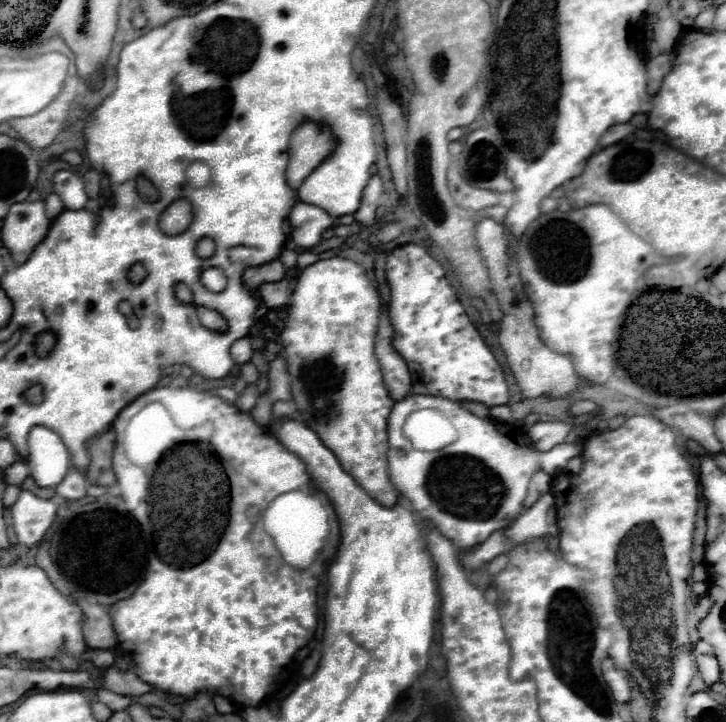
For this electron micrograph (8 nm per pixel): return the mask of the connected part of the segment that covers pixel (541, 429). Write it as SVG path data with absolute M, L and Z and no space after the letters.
M537 422L529 428L529 438L537 450L551 450L565 442L565 436L573 430L569 422Z

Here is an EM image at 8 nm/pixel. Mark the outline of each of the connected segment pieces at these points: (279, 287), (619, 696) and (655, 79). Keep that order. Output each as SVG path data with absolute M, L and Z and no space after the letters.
M283 278L279 282L273 282L273 284L263 284L259 288L261 292L261 300L269 306L269 308L279 308L279 306L287 306L289 304L289 280Z
M605 658L603 660L603 676L605 676L605 680L607 680L607 684L609 684L611 692L613 692L613 698L617 702L625 704L625 702L631 700L631 690L633 688L631 688L629 672L615 668L615 662L611 658Z
M663 52L663 54L649 58L649 62L647 62L647 84L649 84L651 94L655 94L661 88L661 82L663 82L663 78L671 66L673 66L673 54L671 52Z

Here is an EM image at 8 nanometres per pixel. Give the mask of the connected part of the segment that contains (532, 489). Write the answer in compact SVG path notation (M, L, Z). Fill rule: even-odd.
M537 470L533 480L531 480L531 486L529 486L529 492L527 492L527 498L525 498L525 508L529 508L541 494L549 492L551 490L551 484L553 484L553 476L543 472L543 470Z

